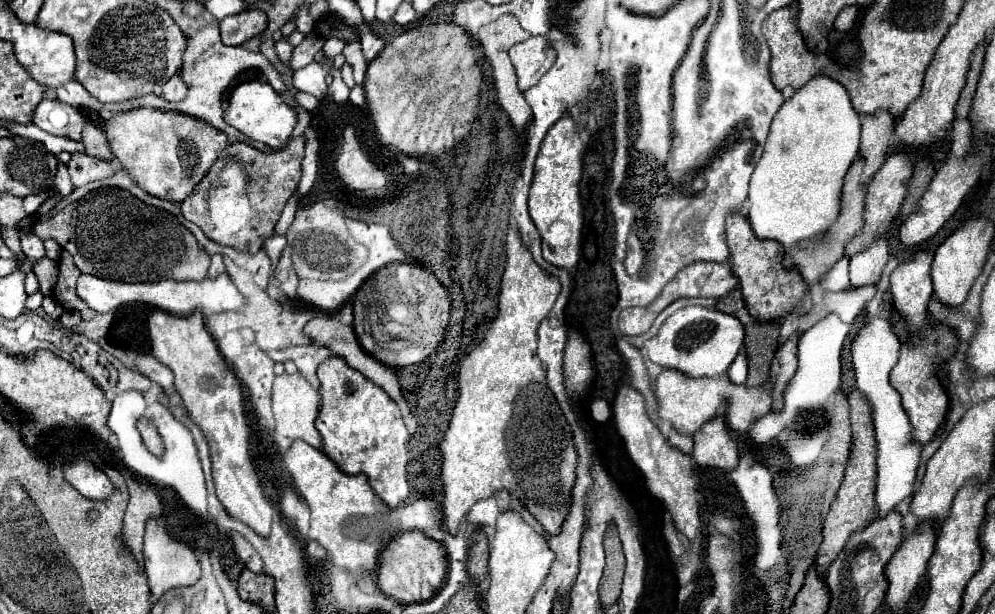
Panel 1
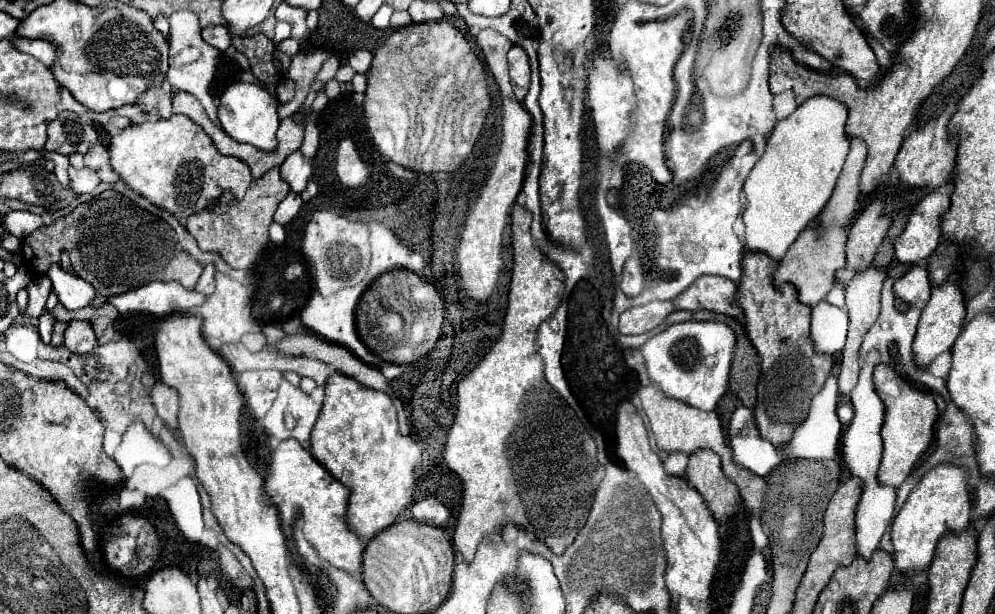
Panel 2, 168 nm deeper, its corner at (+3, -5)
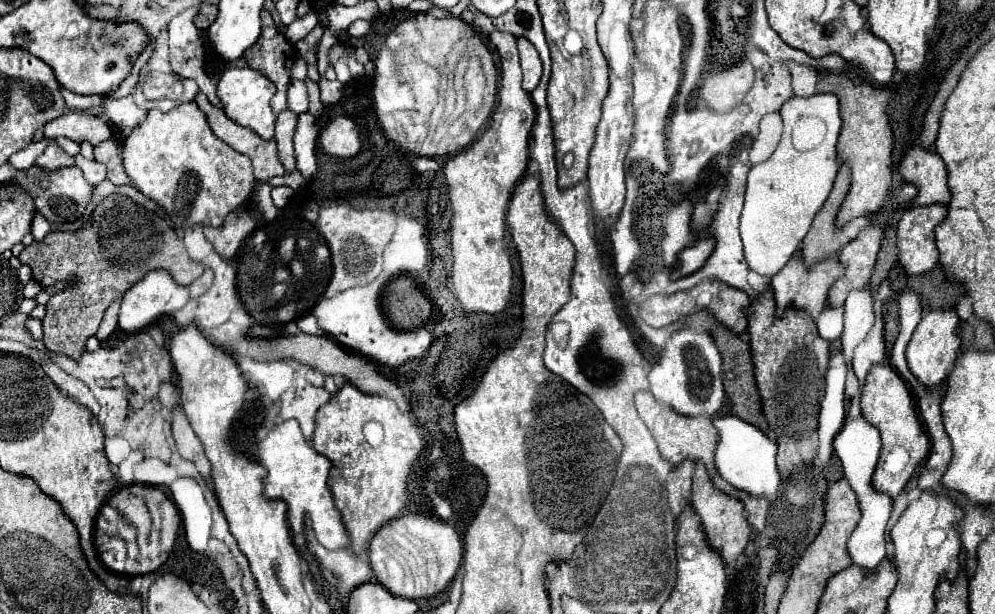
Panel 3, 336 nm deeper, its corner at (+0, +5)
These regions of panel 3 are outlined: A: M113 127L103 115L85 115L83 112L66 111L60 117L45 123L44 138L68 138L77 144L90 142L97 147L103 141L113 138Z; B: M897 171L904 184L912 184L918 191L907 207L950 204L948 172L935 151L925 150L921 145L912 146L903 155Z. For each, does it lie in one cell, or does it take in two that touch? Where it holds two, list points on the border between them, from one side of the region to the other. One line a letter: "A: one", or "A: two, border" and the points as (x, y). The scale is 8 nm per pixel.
A: one
B: one

